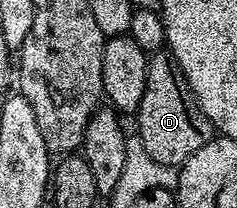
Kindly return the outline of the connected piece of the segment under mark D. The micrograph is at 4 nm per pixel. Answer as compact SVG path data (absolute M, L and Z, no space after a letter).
M164 50L155 53L148 61L146 94L142 94L142 102L136 107L134 119L140 127L138 139L143 142L146 154L162 166L176 168L186 163L190 154L202 150L202 146L214 138L210 118L202 114L182 70Z

